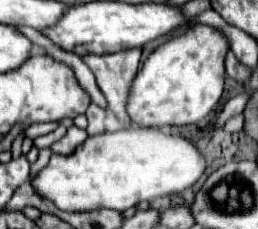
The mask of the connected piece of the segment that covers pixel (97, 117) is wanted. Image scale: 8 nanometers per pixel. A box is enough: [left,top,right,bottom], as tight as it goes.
[87,103,105,135]

